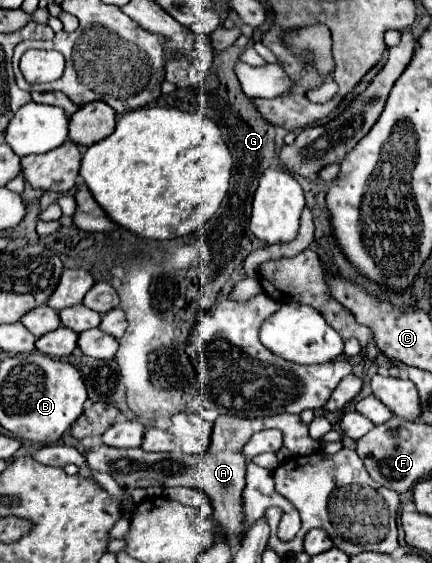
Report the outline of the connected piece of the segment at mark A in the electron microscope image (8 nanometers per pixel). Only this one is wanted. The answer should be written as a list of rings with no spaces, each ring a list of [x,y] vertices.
[[[284,413],[284,415],[270,415],[270,417],[256,417],[244,419],[236,415],[220,415],[214,421],[212,443],[204,457],[200,455],[186,455],[182,451],[172,453],[146,453],[142,449],[114,449],[108,445],[94,447],[86,453],[86,461],[92,469],[104,471],[112,475],[112,479],[124,489],[136,487],[196,487],[202,489],[212,503],[214,521],[220,523],[220,533],[228,543],[242,543],[244,539],[244,475],[246,475],[246,459],[242,455],[244,443],[250,439],[252,433],[262,429],[281,429],[284,433],[284,446],[293,455],[308,455],[320,449],[320,443],[308,434],[308,426],[302,422],[298,415]]]

